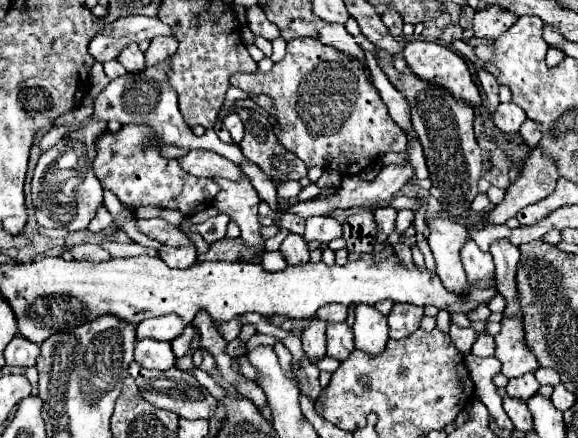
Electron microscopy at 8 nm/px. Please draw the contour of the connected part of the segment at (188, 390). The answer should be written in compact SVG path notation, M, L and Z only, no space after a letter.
M131 362L129 364L129 374L133 376L141 396L147 402L151 402L155 408L175 412L177 416L189 418L189 420L199 420L199 418L209 420L215 414L217 400L195 380L195 376L191 376L187 372L181 372L179 368L171 368L171 370L161 372L161 370L145 370L145 368L139 368L137 362Z

